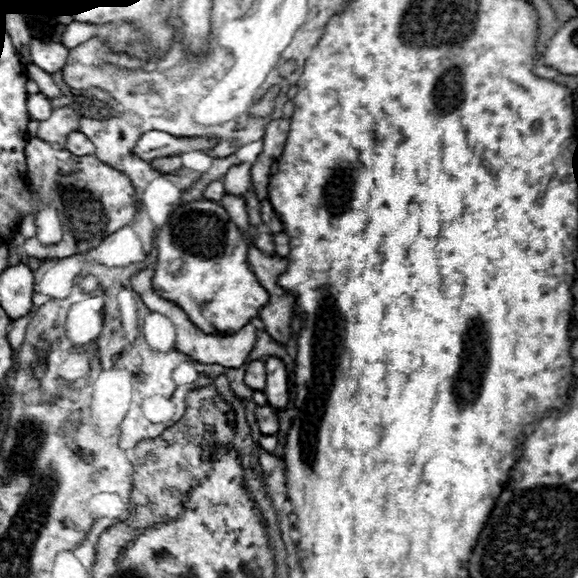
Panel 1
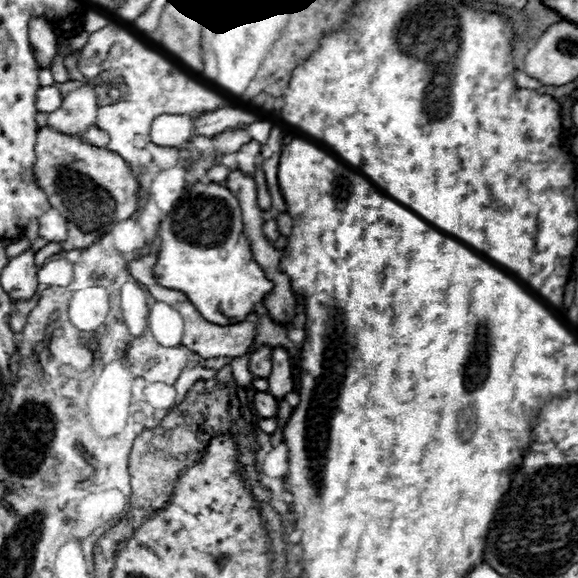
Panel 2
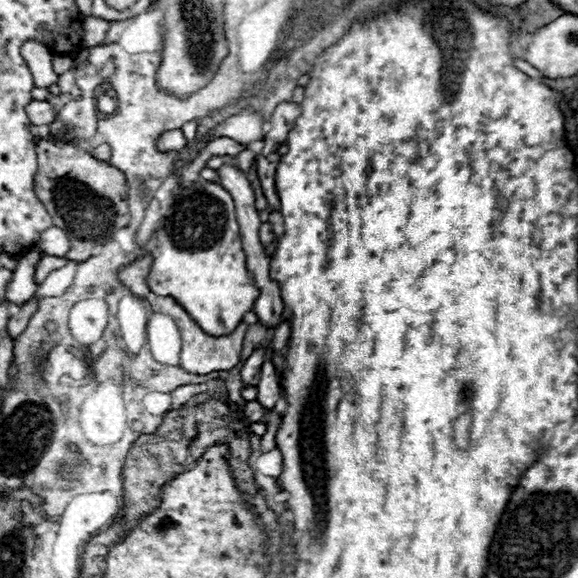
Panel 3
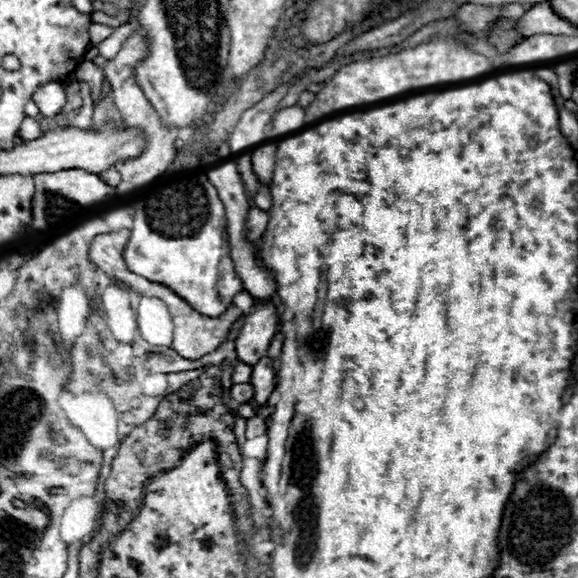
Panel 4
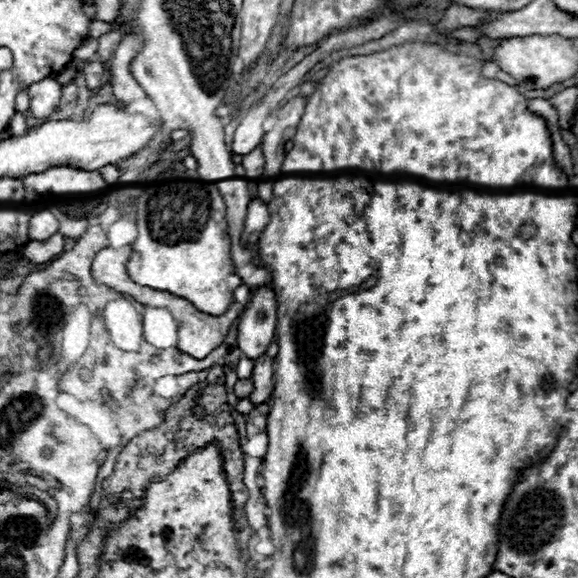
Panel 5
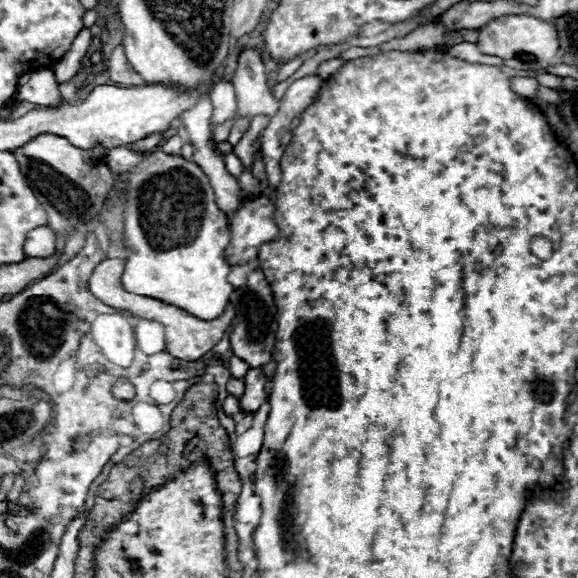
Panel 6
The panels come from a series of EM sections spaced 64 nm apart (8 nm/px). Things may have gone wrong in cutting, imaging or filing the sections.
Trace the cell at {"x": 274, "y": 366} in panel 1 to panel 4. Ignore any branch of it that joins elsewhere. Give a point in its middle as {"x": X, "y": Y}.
{"x": 263, "y": 379}

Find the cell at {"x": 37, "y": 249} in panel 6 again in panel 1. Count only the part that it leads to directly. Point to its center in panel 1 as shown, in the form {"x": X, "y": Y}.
{"x": 49, "y": 231}

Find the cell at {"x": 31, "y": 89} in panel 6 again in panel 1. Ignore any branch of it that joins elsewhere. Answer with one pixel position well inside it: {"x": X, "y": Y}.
{"x": 15, "y": 26}

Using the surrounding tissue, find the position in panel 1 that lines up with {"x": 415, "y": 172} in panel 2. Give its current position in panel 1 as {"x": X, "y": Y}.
{"x": 425, "y": 163}

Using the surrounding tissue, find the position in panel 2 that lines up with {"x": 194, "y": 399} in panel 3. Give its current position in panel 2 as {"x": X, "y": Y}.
{"x": 198, "y": 385}

